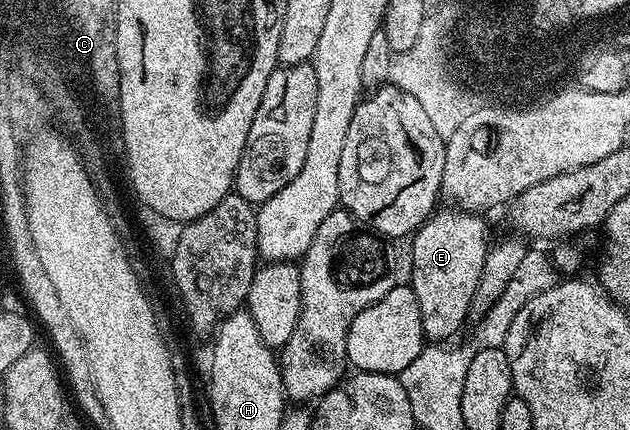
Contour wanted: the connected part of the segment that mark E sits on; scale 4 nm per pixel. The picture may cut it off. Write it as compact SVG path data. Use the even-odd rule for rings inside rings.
M458 207L440 208L431 214L411 241L411 290L417 295L421 307L421 327L424 338L431 343L443 343L463 324L468 324L469 307L485 267L489 240L487 225L480 214Z

